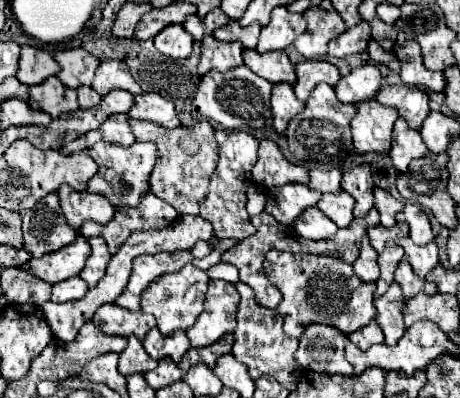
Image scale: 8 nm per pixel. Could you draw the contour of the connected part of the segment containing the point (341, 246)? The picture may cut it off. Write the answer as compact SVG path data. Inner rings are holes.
M370 209L364 217L354 219L346 229L338 229L332 239L324 241L308 241L310 253L322 253L342 259L344 263L354 263L360 251L360 239L364 237L366 229L372 225L380 225L380 215L376 209Z

